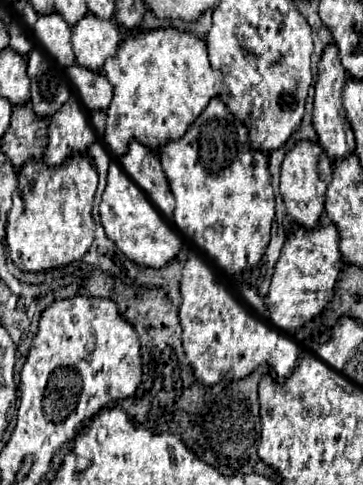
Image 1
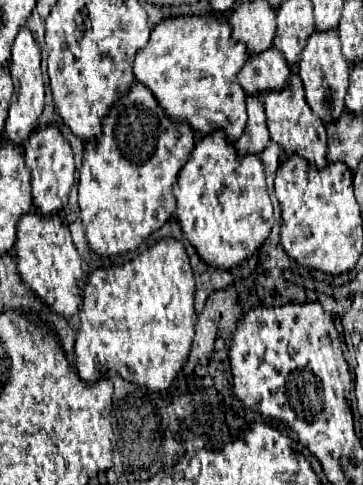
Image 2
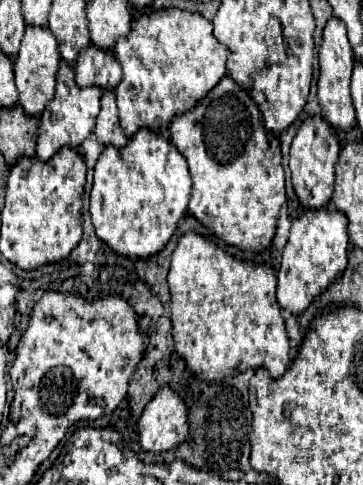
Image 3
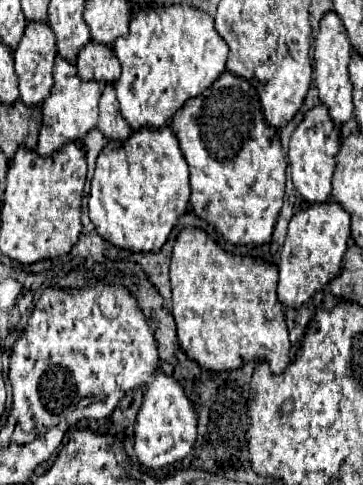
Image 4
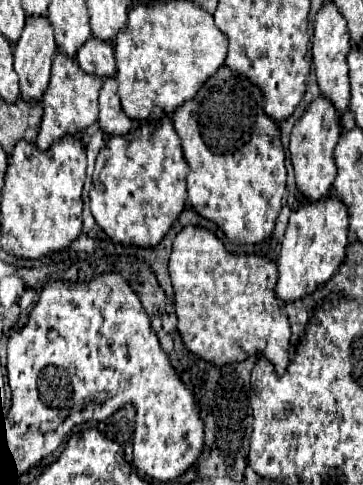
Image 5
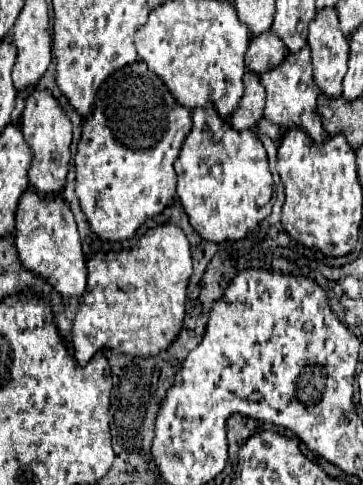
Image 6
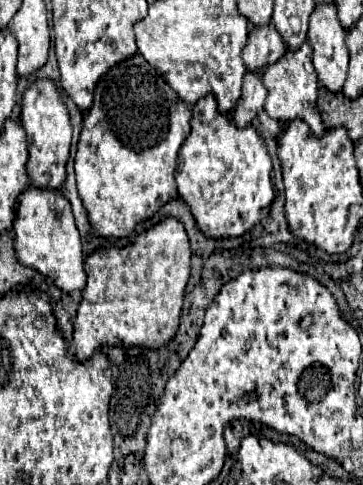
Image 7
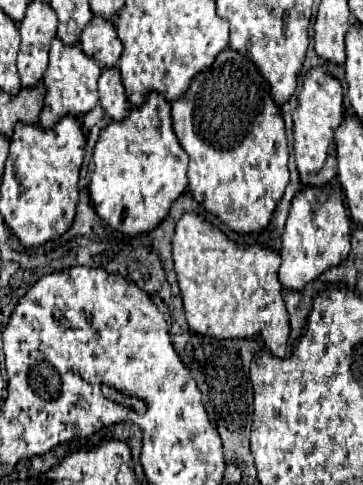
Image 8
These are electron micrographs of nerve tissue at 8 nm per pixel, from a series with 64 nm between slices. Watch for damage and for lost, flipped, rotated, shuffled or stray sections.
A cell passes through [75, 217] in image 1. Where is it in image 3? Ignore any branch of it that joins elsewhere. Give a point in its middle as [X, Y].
[42, 222]

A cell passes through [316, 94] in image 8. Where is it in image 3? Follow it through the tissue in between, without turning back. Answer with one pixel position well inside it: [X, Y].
[314, 151]

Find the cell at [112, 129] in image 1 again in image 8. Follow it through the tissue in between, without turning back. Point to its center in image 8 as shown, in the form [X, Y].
[170, 33]

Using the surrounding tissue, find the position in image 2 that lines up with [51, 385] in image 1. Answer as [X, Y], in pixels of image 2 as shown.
[317, 390]

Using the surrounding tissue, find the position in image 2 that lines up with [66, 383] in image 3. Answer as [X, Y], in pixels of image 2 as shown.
[296, 383]

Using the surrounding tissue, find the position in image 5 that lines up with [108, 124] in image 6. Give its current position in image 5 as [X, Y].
[254, 124]

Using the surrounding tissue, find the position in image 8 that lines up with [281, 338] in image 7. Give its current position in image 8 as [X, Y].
[81, 338]

